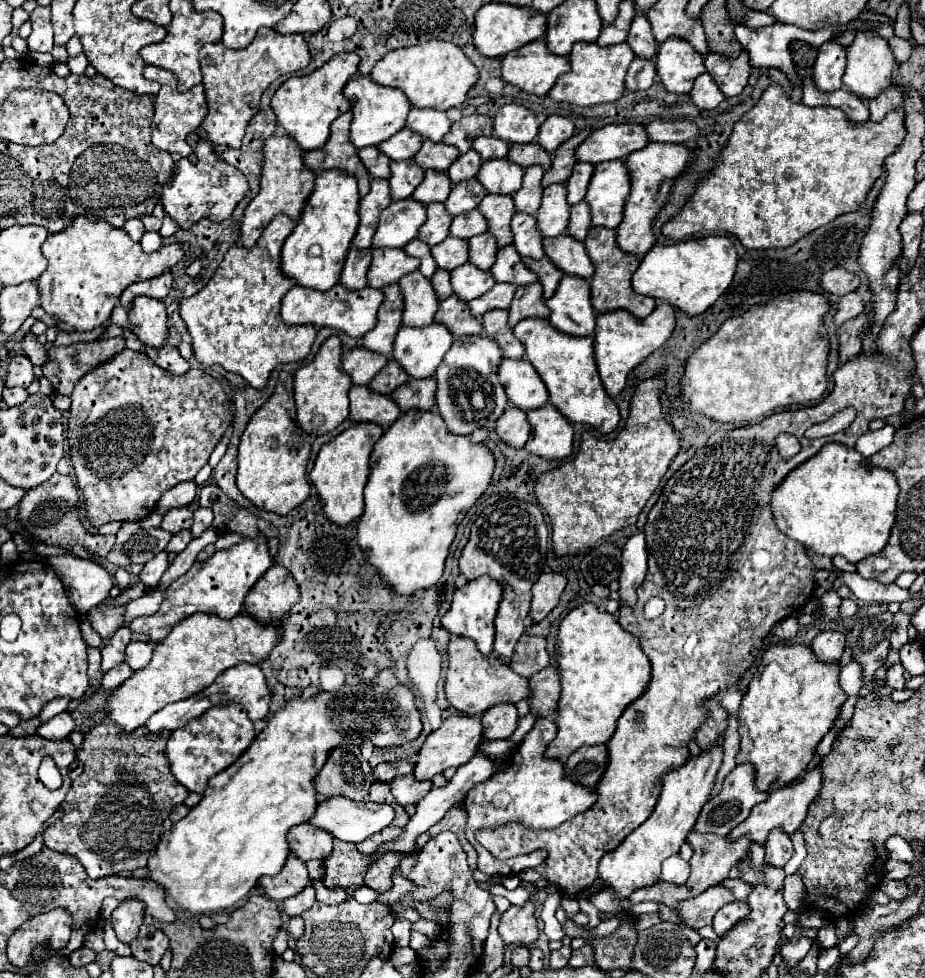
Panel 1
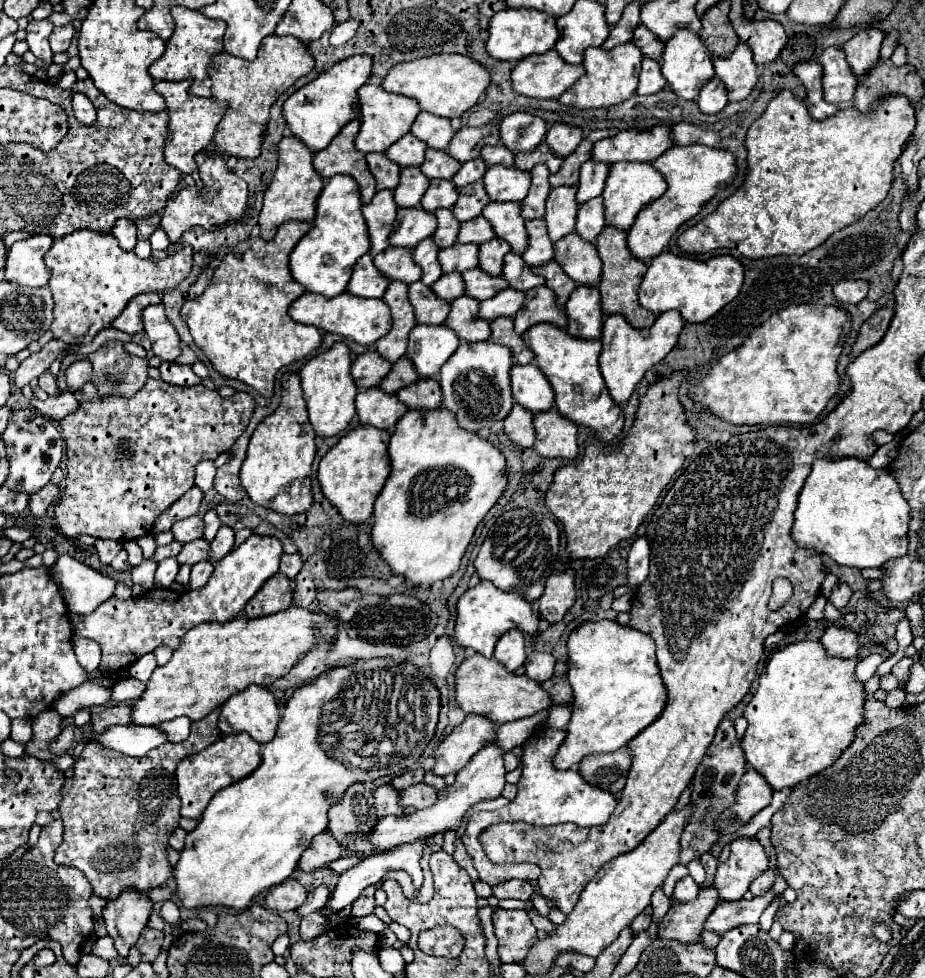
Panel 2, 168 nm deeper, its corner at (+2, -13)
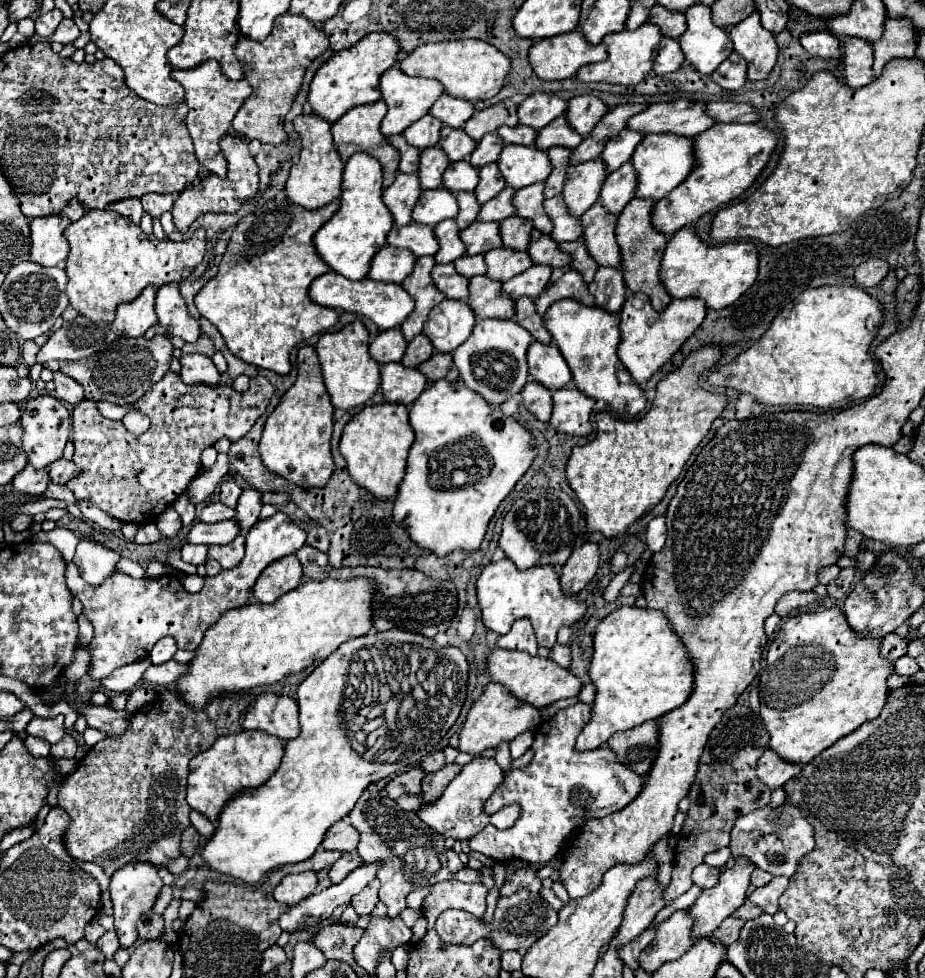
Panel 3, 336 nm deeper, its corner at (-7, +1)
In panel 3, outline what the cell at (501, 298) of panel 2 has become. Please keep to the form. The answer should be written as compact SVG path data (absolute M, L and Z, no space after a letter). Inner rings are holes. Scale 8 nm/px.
M531 266L523 274L507 280L503 284L503 290L513 300L517 300L521 296L537 298L537 294L541 294L541 290L547 286L549 278L551 278L551 266Z

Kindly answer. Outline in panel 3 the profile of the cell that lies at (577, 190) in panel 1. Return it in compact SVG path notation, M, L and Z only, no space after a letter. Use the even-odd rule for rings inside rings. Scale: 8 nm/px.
M623 128L619 136L611 138L605 144L605 150L601 154L601 160L607 166L607 172L613 172L621 164L629 162L629 158L633 156L633 150L637 148L637 142L641 142L641 138L645 138L645 134L637 134L635 130L629 130L629 128Z

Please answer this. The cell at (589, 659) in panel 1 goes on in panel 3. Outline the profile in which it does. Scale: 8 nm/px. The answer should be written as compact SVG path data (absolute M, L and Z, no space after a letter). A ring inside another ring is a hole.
M623 606L613 610L595 630L595 654L591 660L589 670L593 684L597 686L597 698L593 704L591 722L581 730L577 736L575 750L595 750L605 744L615 732L631 730L647 720L661 718L663 714L679 708L687 702L689 694L693 692L693 662L689 652L685 650L681 638L673 632L667 616L661 610L651 608L637 608L637 606Z

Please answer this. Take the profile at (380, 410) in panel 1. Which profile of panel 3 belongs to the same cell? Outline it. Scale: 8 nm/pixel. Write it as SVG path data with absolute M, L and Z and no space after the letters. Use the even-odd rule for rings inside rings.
M389 362L381 368L381 390L387 402L411 406L427 388L427 378L417 368L405 368L399 362Z

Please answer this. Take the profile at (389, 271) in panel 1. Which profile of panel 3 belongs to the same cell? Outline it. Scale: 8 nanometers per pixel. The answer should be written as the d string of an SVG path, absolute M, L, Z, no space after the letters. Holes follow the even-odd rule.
M411 222L403 228L393 226L393 230L387 236L387 242L395 248L411 250L417 258L437 254L437 238L433 238L433 228L417 226L417 222Z

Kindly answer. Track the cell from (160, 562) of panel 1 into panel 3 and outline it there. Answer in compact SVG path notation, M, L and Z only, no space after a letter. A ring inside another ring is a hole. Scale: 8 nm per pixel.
M185 544L181 550L181 560L187 564L193 564L193 566L205 564L207 550L209 550L209 546L205 546L205 544Z

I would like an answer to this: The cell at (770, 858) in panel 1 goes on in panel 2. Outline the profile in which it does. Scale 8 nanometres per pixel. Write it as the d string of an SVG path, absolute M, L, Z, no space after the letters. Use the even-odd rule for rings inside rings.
M768 870L768 872L762 872L752 884L750 884L750 892L754 896L762 896L764 892L770 890L770 886L774 884L774 880L778 878L778 870Z

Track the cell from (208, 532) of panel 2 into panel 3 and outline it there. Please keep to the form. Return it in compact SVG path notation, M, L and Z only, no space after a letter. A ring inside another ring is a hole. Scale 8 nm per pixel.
M227 480L225 484L221 484L221 494L219 494L219 496L221 496L221 502L223 502L223 504L235 508L239 494L241 494L241 488L239 488L233 480Z

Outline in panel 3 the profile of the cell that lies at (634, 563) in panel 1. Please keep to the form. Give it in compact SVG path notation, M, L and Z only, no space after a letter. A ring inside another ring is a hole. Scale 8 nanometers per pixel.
M655 516L647 526L647 548L651 552L659 552L667 540L667 526L665 516Z

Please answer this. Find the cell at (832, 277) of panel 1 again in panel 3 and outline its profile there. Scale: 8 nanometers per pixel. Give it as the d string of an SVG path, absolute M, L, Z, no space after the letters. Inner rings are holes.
M867 260L855 270L855 280L859 286L869 288L877 286L889 272L889 264L885 260Z

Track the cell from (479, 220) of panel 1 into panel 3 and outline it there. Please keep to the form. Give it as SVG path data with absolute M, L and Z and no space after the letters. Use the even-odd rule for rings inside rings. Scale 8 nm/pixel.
M505 186L495 198L491 198L489 202L485 202L481 206L477 220L481 220L481 222L501 222L501 220L513 216L515 214L513 194L515 194L515 190L511 186Z

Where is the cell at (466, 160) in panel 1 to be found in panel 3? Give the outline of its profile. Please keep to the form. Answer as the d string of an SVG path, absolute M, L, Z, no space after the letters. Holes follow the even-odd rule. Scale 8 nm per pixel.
M495 132L493 134L485 134L485 138L479 140L479 144L477 144L475 152L471 154L469 162L473 166L477 166L477 168L483 168L483 166L487 166L491 162L497 162L503 146L505 144L503 144L503 138L499 134L495 134Z

